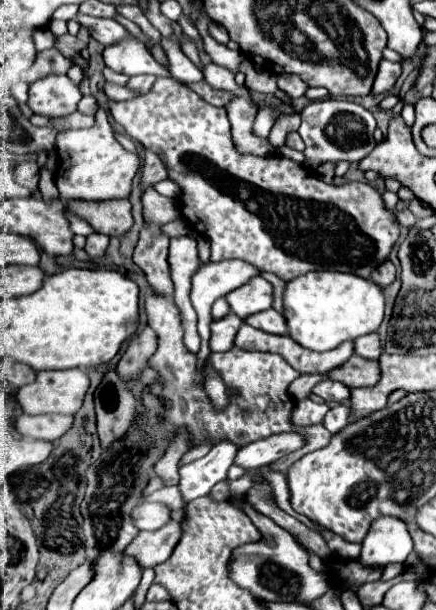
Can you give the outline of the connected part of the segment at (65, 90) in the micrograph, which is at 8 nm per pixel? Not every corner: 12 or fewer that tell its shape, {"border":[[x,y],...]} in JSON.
{"border":[[49,75],[29,87],[35,115],[75,113],[79,87],[67,75]]}

